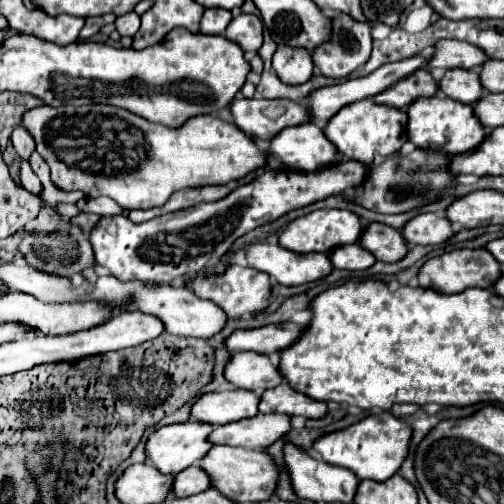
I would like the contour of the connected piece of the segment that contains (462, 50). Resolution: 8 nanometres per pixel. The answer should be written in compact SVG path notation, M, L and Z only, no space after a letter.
M445 39L445 41L439 41L435 47L437 47L437 53L431 57L429 67L477 69L487 59L487 55L479 47L465 41Z

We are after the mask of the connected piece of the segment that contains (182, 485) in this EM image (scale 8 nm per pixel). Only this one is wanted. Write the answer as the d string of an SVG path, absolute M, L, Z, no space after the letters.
M197 465L181 471L179 475L175 475L175 485L173 485L173 495L175 497L189 497L189 495L197 495L205 489L211 487L211 479L209 475Z

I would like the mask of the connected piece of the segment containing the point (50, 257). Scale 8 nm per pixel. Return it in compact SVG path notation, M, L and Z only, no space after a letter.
M35 151L31 155L31 167L35 171L35 175L39 177L43 189L39 193L41 197L41 213L37 215L37 225L33 231L27 231L23 235L23 241L21 245L17 247L19 251L25 251L25 259L27 263L31 263L33 267L37 269L45 269L49 273L55 273L55 275L61 275L61 277L67 277L67 279L73 279L75 275L81 275L87 267L95 267L95 259L93 259L93 249L91 249L91 243L89 243L89 237L83 233L83 229L71 221L65 221L59 211L57 211L57 205L61 203L77 203L79 199L83 199L85 195L81 191L71 191L71 193L65 193L65 191L59 191L51 179L49 179L49 165L45 163L45 159L41 159L41 155Z

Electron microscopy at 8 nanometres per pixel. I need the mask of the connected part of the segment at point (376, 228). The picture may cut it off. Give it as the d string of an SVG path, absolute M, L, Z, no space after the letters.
M371 223L361 235L359 243L369 249L377 257L377 261L383 263L397 263L409 251L409 245L403 235L397 229L381 223Z

